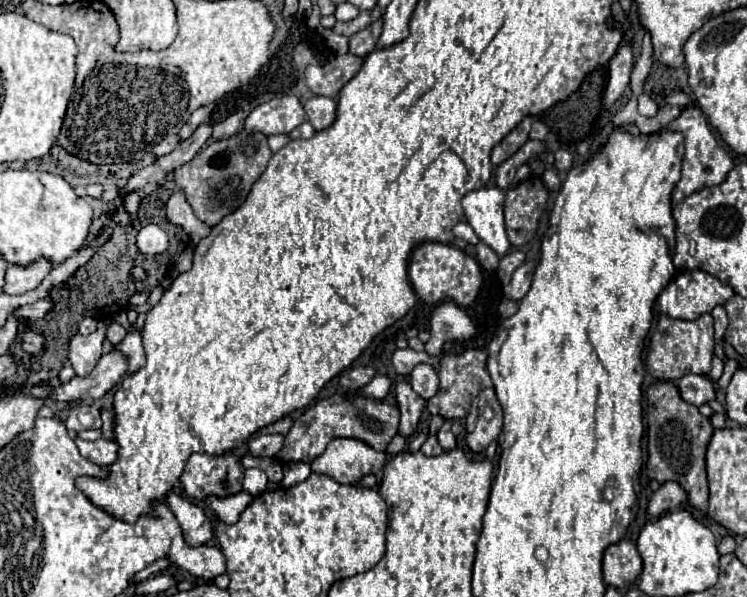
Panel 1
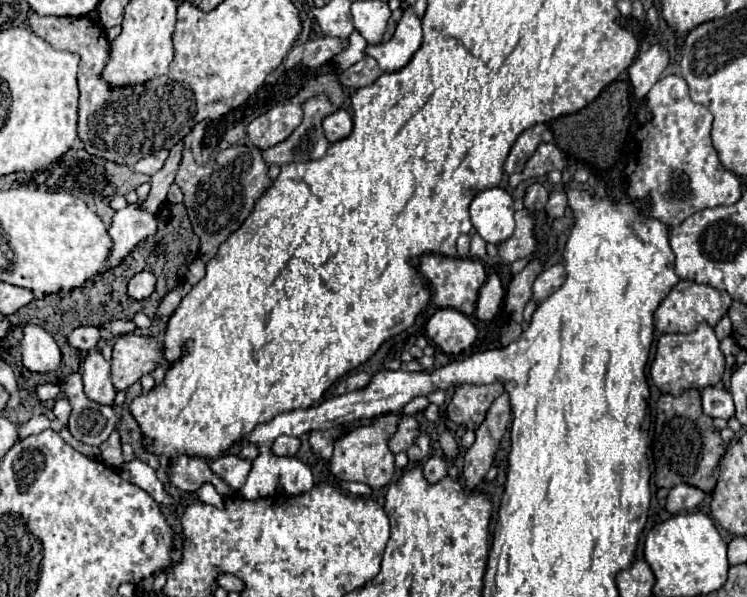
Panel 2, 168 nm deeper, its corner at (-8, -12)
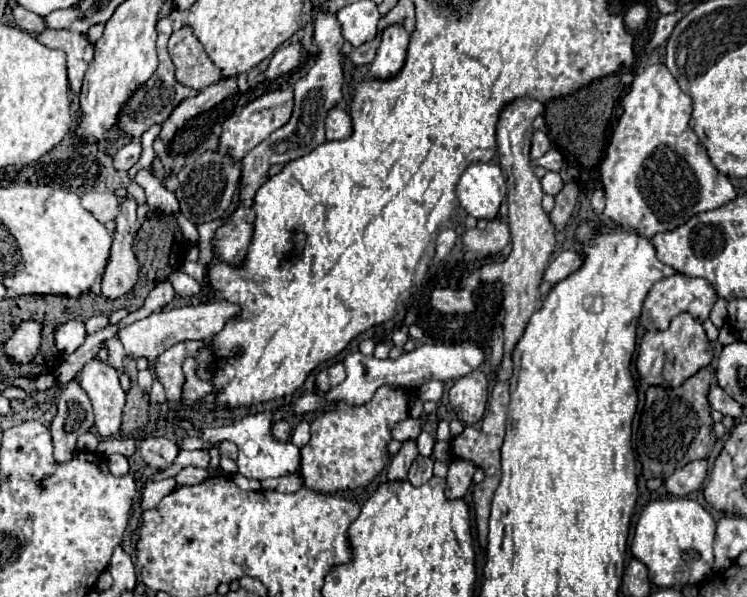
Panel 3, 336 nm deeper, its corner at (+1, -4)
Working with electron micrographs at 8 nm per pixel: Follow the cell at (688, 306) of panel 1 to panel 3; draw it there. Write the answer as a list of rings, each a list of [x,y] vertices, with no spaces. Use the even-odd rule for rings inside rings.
[[[673,274],[673,276],[663,278],[651,286],[649,298],[645,298],[639,322],[643,324],[645,330],[665,330],[677,314],[689,312],[697,322],[703,324],[709,318],[709,312],[715,302],[717,302],[717,292],[713,290],[713,286],[707,280],[691,278],[685,274]]]

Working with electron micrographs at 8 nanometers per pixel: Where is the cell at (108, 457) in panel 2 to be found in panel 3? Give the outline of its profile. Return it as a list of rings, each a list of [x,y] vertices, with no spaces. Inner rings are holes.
[[[93,358],[81,370],[79,386],[87,392],[93,404],[97,432],[101,436],[117,434],[127,402],[125,392],[119,384],[119,372],[99,358]]]

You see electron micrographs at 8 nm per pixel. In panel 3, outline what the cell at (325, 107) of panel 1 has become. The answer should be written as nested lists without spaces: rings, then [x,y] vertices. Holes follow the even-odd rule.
[[[333,108],[327,114],[325,130],[327,130],[327,140],[345,140],[345,138],[349,138],[351,132],[353,132],[349,112],[341,110],[341,108]]]

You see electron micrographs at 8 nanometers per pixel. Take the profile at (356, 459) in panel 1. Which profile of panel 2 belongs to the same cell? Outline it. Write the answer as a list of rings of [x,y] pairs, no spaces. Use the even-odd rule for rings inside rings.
[[[386,414],[386,416],[380,416],[378,420],[374,420],[374,424],[356,426],[348,434],[338,438],[334,442],[334,454],[328,464],[330,474],[342,482],[364,482],[374,490],[384,488],[392,480],[394,470],[396,470],[394,454],[388,450],[388,438],[396,430],[398,420],[400,420],[400,416]]]

